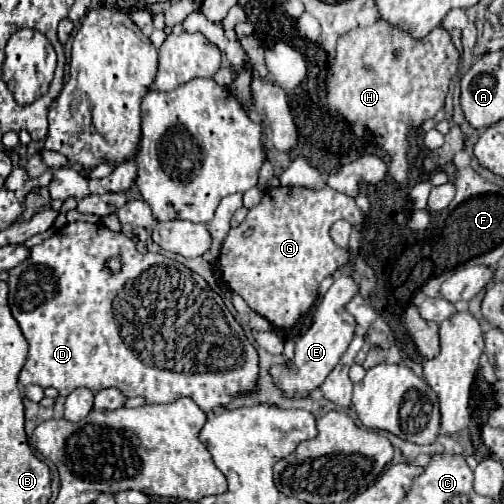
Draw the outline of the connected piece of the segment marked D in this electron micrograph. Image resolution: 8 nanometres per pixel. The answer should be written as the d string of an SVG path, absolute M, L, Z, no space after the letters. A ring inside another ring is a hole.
M74 221L74 223L66 223L60 231L56 231L54 235L50 235L48 239L44 239L40 245L30 249L28 259L24 259L20 265L16 265L16 269L8 271L8 303L10 303L10 311L14 315L14 319L18 321L24 337L28 339L30 351L28 351L28 359L18 375L18 381L22 385L40 385L42 389L46 387L54 387L62 397L66 397L68 393L72 393L78 387L86 387L92 389L92 393L98 393L102 389L108 387L116 387L124 393L124 397L144 397L146 403L172 403L180 397L190 397L196 401L196 405L204 411L218 411L224 405L228 405L234 397L238 397L238 393L244 391L256 391L258 389L258 353L256 347L248 341L244 329L236 323L236 319L232 317L232 313L226 309L222 309L222 299L218 293L214 293L210 289L210 285L194 271L190 271L188 267L184 267L182 263L168 259L160 253L140 253L136 249L136 243L120 233L110 231L106 225L102 223L84 223L84 221ZM118 257L122 261L122 269L116 273L110 273L110 269L106 267L106 261Z

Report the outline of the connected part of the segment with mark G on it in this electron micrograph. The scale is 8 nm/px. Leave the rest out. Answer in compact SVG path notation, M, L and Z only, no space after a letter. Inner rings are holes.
M328 185L324 189L306 189L306 187L266 189L262 201L248 211L246 219L236 229L230 229L230 233L222 243L220 267L226 283L230 285L230 289L242 295L242 299L250 305L250 309L266 317L274 327L282 329L294 327L300 321L300 317L312 309L318 297L320 281L332 275L342 265L346 265L350 259L348 249L338 247L330 237L330 227L340 219L348 219L354 225L354 229L362 229L366 215L358 209L354 197L338 193ZM244 229L252 229L252 235L244 237L242 235Z

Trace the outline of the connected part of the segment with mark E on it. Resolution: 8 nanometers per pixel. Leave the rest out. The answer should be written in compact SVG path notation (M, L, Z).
M336 271L332 287L322 295L322 299L316 305L312 327L296 341L296 355L288 363L294 365L296 369L272 367L272 377L288 397L304 397L310 395L310 391L318 389L322 381L328 377L328 373L336 367L344 351L348 349L356 331L356 319L346 311L346 303L352 301L354 295L358 295L358 289L360 287L352 277L344 277L340 271Z

